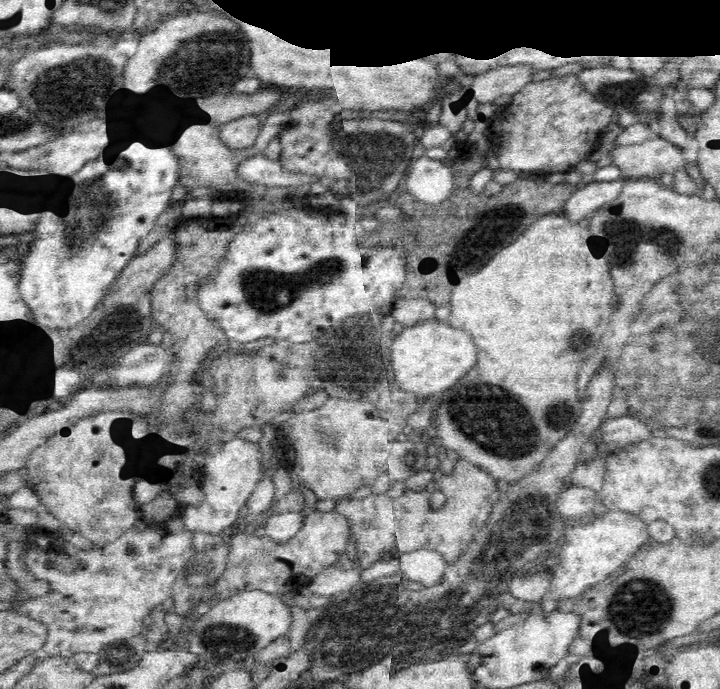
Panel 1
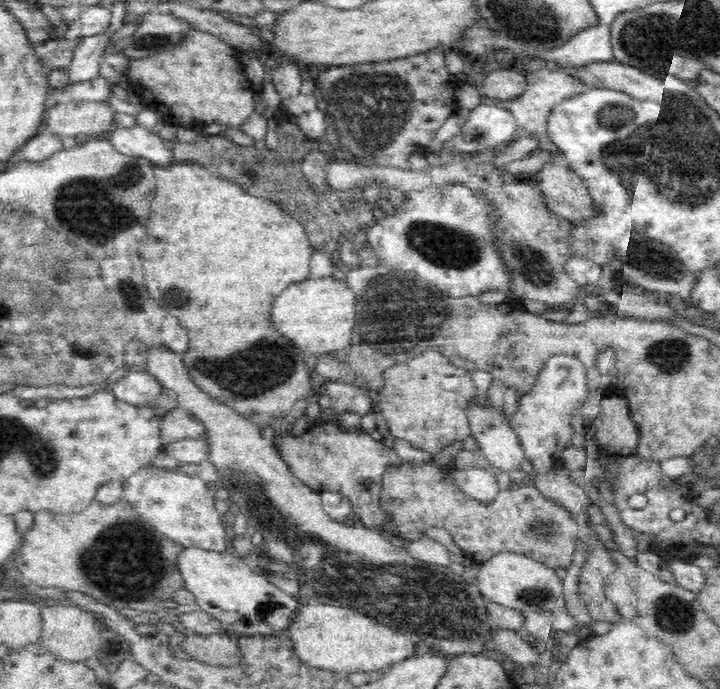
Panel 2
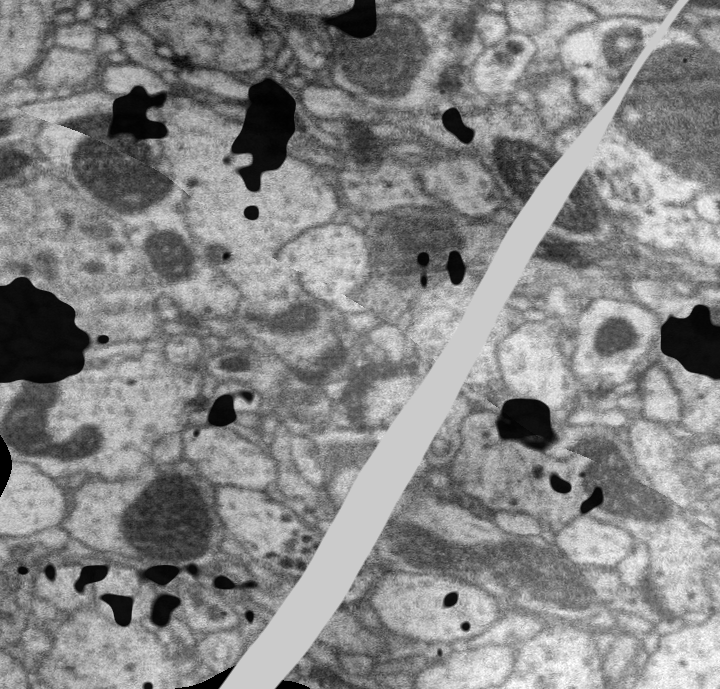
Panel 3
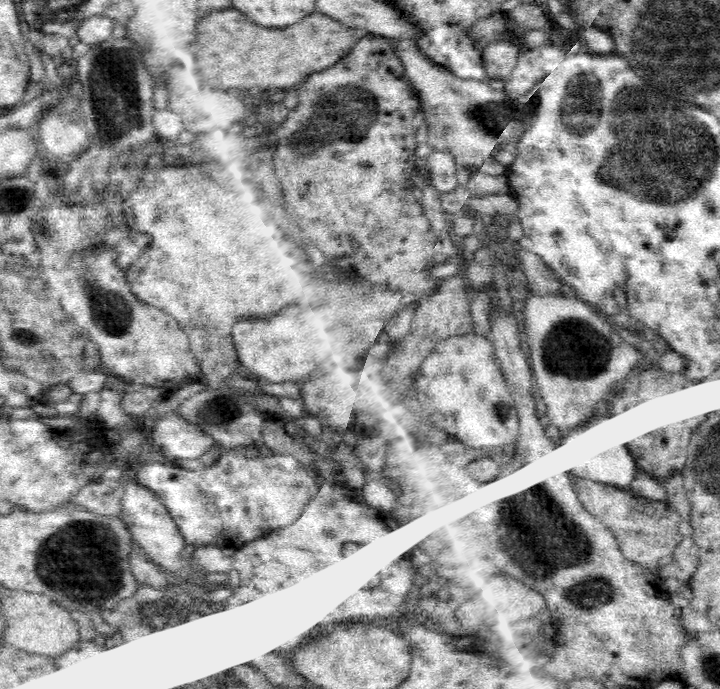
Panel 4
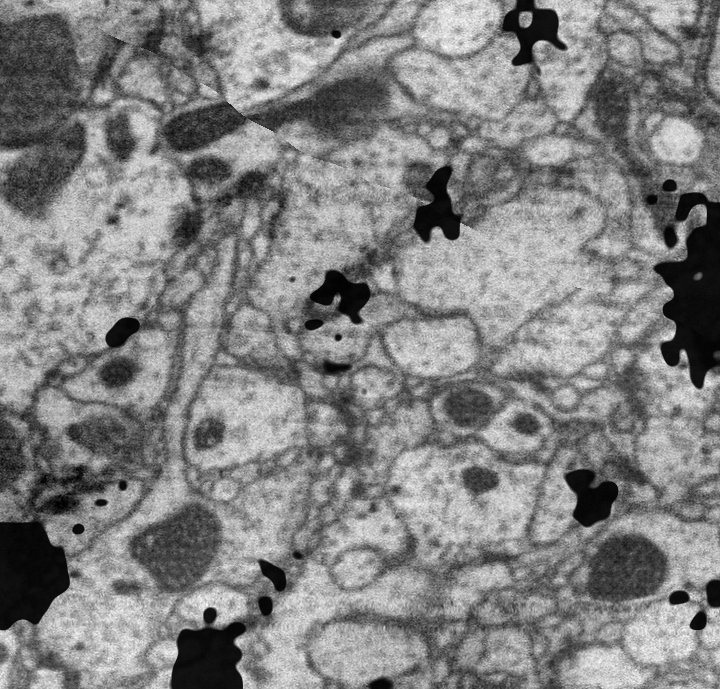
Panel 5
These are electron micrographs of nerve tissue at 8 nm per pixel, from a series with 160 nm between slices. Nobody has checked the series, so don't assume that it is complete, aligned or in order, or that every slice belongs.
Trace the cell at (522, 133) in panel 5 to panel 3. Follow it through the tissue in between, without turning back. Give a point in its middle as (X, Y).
(208, 29)

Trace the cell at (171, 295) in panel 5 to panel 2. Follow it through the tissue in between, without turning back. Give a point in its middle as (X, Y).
(681, 391)

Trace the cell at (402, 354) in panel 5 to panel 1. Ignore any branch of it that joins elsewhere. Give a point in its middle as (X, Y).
(426, 358)

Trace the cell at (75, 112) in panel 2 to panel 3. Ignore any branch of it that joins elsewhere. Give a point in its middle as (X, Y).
(63, 68)

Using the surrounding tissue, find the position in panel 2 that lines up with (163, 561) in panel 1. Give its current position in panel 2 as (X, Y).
(611, 478)

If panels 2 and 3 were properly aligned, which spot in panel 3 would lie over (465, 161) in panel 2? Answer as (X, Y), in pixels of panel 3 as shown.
(484, 88)

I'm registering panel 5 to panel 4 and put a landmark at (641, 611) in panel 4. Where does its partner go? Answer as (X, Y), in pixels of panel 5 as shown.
(78, 595)

